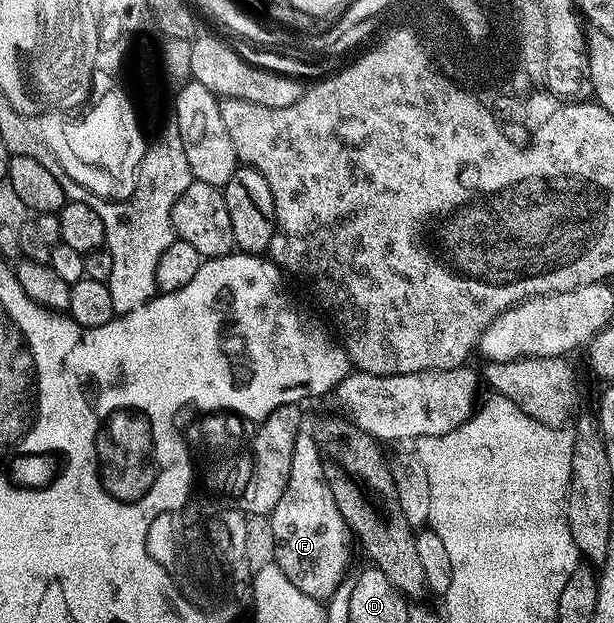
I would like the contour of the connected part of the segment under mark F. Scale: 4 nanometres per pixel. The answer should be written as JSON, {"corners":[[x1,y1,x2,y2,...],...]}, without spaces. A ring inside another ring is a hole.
{"corners":[[301,429,298,437,294,441,294,457,290,461,290,481,286,481,286,493,282,493,282,498,278,500,278,505,274,505,270,516,272,522,272,535,277,539,276,555,274,562,280,566,282,573,286,573,286,577,290,577,290,581,294,581,294,585,298,585,298,589,302,589,302,593,306,593,306,597,314,597,321,601,327,601,341,590,340,582,344,579,344,574,348,571,348,566,352,563,352,547,354,551,354,536,352,530,346,525,346,521,342,517,342,513,338,513,338,505,334,505,334,493,330,493,330,485,326,481,326,473,324,466,320,460,320,444,316,442,316,436,311,430]]}

